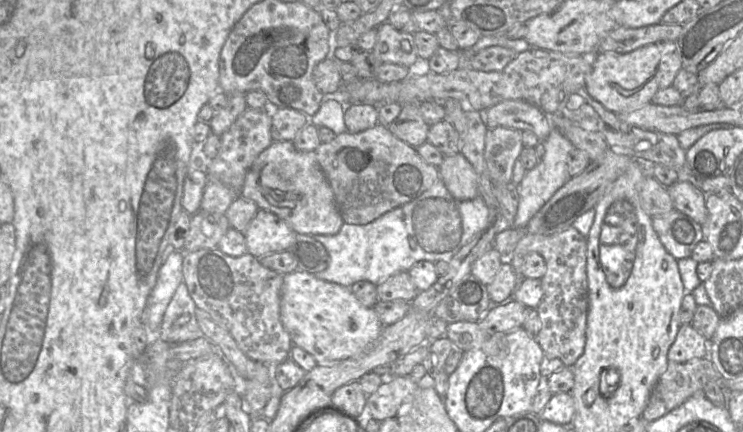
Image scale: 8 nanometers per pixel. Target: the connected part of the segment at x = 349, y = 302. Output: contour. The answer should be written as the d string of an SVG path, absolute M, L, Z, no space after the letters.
M297 270L284 276L280 317L293 345L310 353L319 366L362 355L383 329L374 307L362 305L351 287L320 280L313 274Z

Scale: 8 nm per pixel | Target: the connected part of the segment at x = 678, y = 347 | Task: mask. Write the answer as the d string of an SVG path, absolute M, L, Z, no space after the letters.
M691 324L681 325L675 341L668 351L668 361L684 363L705 358L709 354L707 341Z

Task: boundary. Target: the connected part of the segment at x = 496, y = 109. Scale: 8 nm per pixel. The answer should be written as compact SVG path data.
M504 100L483 111L484 122L489 129L513 128L533 132L540 141L551 132L549 117L533 104L522 100Z

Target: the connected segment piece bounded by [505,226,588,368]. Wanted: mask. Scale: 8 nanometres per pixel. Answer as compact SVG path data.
M570 226L553 235L525 234L512 254L505 258L517 276L516 289L524 279L522 269L528 254L540 254L546 263L546 272L541 279L543 297L536 311L541 320L541 329L536 338L544 355L560 359L564 366L572 368L583 354L586 343L588 314L587 237Z

